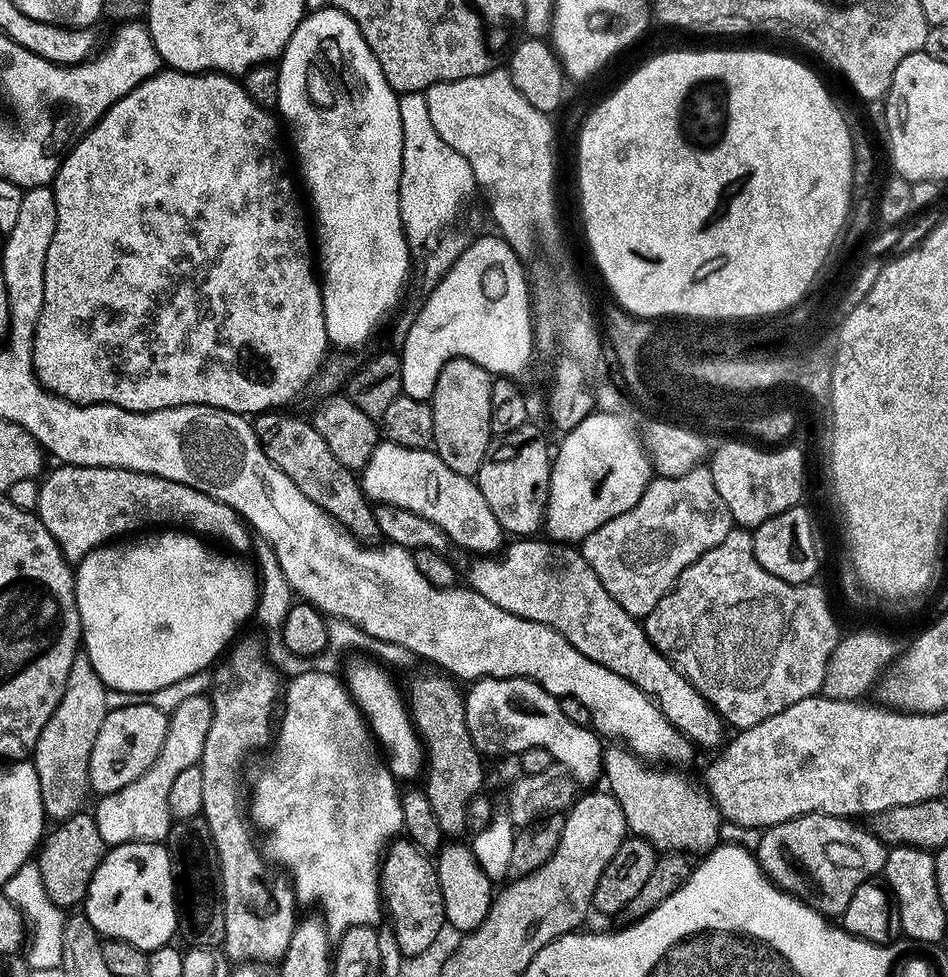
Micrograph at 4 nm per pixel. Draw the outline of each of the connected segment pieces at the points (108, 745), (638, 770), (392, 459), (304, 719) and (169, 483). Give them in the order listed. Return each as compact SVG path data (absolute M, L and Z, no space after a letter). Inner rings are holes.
M143 702L113 707L94 738L94 750L90 750L88 782L91 791L96 794L107 794L122 790L126 782L134 782L158 758L162 742L168 733L168 717L162 710Z
M615 746L605 747L602 752L602 776L608 784L607 791L622 806L622 814L628 823L628 831L631 835L639 836L641 840L647 840L653 848L661 853L678 852L681 854L707 854L721 843L720 824L722 817L712 797L707 791L695 788L684 776L676 772L655 772L655 767L649 766L639 756L628 751L627 747Z
M381 442L362 470L362 487L369 501L393 504L395 508L416 512L441 528L453 545L476 552L472 554L496 554L501 551L500 523L498 518L494 518L490 506L486 506L486 498L482 498L482 490L478 490L475 479L454 474L454 470L450 470L450 466L446 466L435 451Z
M304 672L289 684L287 681L282 710L283 706L268 769L252 788L250 820L264 831L263 855L292 875L295 899L301 905L320 904L324 927L339 938L350 927L375 925L381 919L380 866L386 845L399 837L404 827L401 793L396 792L398 781L382 759L352 693L341 681L339 684L328 672Z
M60 464L52 473L50 472L39 481L40 493L34 511L46 526L46 530L50 530L50 534L63 550L64 557L70 562L79 562L85 556L90 555L95 548L105 547L117 538L127 537L124 536L127 532L136 532L139 528L152 530L157 526L183 526L189 533L199 534L204 538L213 536L214 539L225 540L226 543L233 544L236 548L244 548L248 544L250 532L242 517L226 502L218 502L210 498L210 494L202 490L194 490L194 486L186 486L170 478L125 468Z

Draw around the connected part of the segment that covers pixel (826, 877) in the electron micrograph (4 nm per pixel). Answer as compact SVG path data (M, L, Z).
M811 812L763 829L759 833L760 845L754 848L754 855L764 875L772 878L776 872L776 852L785 852L816 883L816 888L824 899L815 901L816 911L822 916L840 918L843 917L846 906L850 906L854 890L879 877L888 857L885 843L867 827L859 828L856 824L859 823L842 816Z

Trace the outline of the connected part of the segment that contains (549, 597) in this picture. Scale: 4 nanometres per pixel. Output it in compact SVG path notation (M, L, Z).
M516 538L499 558L476 558L467 583L494 606L510 614L550 626L586 658L614 670L638 690L648 695L660 713L693 745L704 748L719 745L721 717L715 708L669 660L648 641L641 621L626 614L618 602L598 582L579 547L568 542L543 538Z

